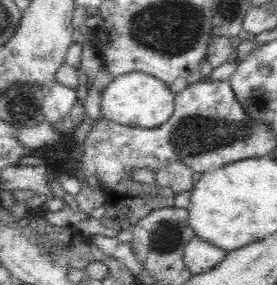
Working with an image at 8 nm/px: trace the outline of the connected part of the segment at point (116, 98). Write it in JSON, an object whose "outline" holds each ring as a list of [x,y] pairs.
{"outline":[[[136,71],[115,77],[100,93],[100,108],[103,118],[111,122],[130,127],[160,127],[172,116],[175,97],[162,81]]]}

